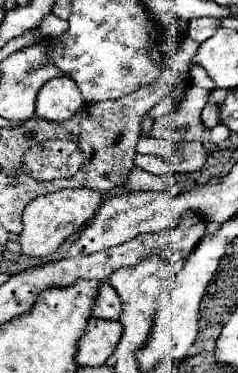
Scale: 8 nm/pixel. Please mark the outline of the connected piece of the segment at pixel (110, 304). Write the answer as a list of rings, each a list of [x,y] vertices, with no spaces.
[[[104,282],[98,294],[98,302],[92,310],[94,318],[106,318],[106,320],[118,320],[122,314],[122,300],[118,296],[118,292],[114,292],[114,288]]]

